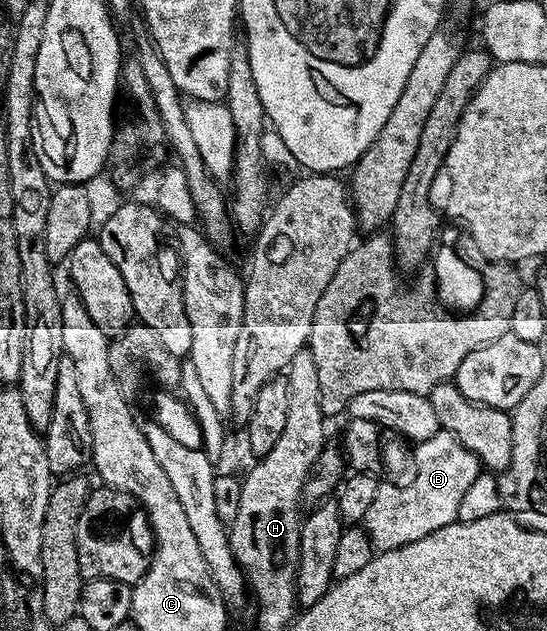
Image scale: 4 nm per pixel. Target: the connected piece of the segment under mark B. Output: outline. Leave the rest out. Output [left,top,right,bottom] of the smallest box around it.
[364,430,480,552]

